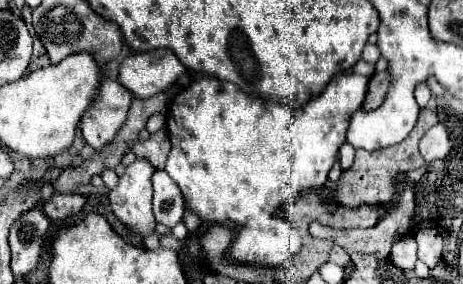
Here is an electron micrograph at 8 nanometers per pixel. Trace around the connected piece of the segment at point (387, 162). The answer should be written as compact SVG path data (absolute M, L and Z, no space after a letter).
M423 108L419 112L419 120L413 128L413 132L403 140L400 144L385 148L385 150L379 150L379 152L363 152L359 150L355 154L355 164L341 174L339 182L337 182L337 190L335 190L335 202L341 204L341 206L347 206L347 208L357 208L357 206L363 206L363 204L369 204L369 206L385 206L385 204L395 204L397 198L393 198L397 194L397 178L401 174L407 174L409 170L415 170L423 164L423 158L419 154L419 140L421 136L439 122L439 116L437 116L437 110L429 110L429 108Z

